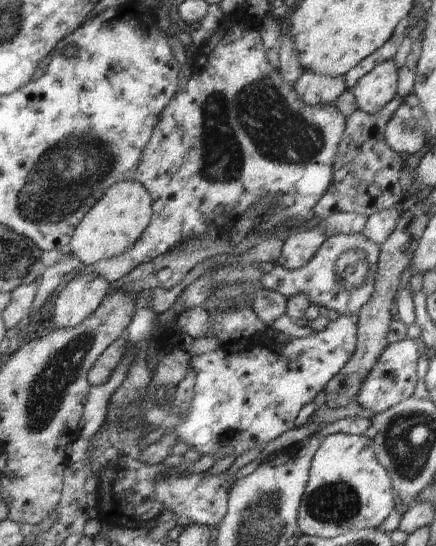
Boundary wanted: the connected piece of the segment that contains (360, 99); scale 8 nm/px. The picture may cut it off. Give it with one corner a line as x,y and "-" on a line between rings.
393,60
377,63
350,88
357,109
367,113
381,110
396,94
397,68

